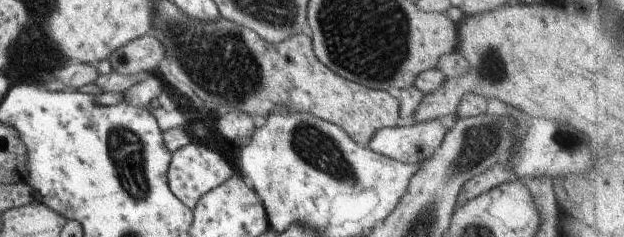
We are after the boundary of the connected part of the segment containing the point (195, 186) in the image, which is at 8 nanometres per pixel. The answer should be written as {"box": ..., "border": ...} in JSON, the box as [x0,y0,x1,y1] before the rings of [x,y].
{"box":[168,140,234,210],"border":[[[196,140],[175,150],[168,167],[168,184],[172,194],[192,210],[204,194],[218,188],[232,176],[234,168],[220,154]]]}

